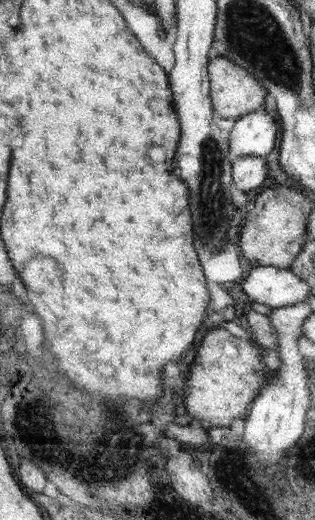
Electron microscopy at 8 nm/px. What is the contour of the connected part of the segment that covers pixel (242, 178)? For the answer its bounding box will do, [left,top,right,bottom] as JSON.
[233,156,268,192]

